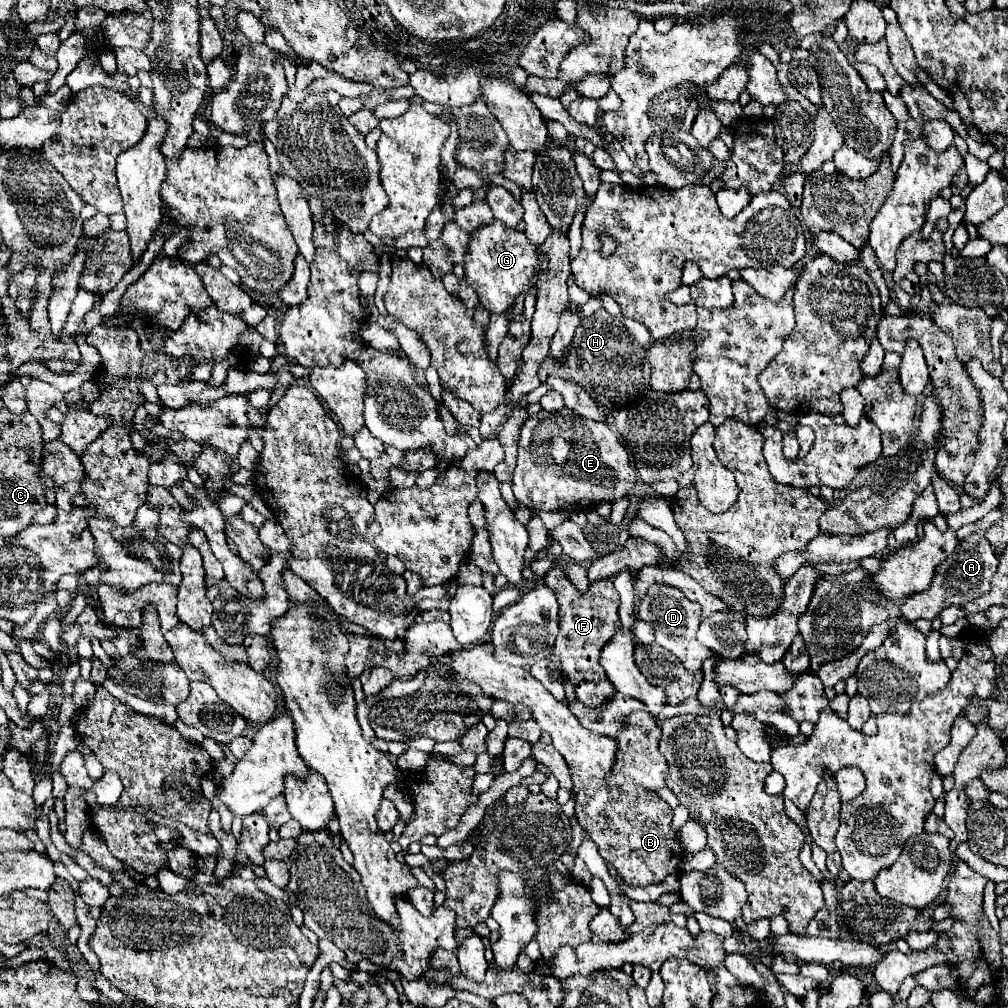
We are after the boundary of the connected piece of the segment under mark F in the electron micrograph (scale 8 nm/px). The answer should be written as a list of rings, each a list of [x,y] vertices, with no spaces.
[[[555,562],[545,572],[545,584],[555,590],[559,600],[559,634],[553,646],[553,662],[551,668],[561,668],[571,684],[575,686],[577,700],[585,706],[603,706],[609,702],[609,696],[615,694],[613,684],[607,680],[601,664],[599,664],[599,648],[615,634],[615,624],[619,624],[619,594],[609,578],[595,580],[587,590],[587,596],[579,596],[575,586],[567,580],[567,574],[561,570],[561,564]]]

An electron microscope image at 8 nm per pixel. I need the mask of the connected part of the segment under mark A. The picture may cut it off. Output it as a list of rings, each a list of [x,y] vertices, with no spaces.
[[[973,532],[963,542],[957,544],[955,552],[947,560],[943,560],[943,564],[939,564],[939,568],[937,568],[937,572],[931,580],[931,586],[905,600],[905,604],[901,606],[899,616],[907,622],[915,622],[919,618],[931,622],[931,620],[935,620],[935,616],[943,608],[947,608],[951,604],[963,606],[965,602],[971,602],[971,600],[979,598],[983,592],[989,592],[991,578],[997,572],[997,564],[999,564],[999,560],[991,550],[989,540],[985,536],[977,536],[977,532]]]

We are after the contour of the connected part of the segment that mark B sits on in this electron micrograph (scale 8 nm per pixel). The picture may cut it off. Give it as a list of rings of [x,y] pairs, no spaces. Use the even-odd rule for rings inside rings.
[[[477,644],[471,648],[463,648],[457,654],[443,654],[435,660],[437,662],[447,660],[447,664],[451,664],[451,668],[459,668],[459,676],[463,676],[465,680],[477,682],[487,696],[493,696],[493,698],[499,698],[499,700],[505,700],[511,704],[519,702],[519,704],[525,704],[527,708],[531,708],[531,718],[541,726],[543,732],[547,732],[553,738],[553,746],[567,760],[567,766],[571,770],[571,778],[573,778],[573,794],[577,796],[575,810],[577,810],[579,824],[585,828],[585,832],[599,846],[599,854],[605,858],[605,862],[617,870],[619,878],[627,886],[647,886],[653,882],[661,882],[667,874],[675,872],[673,870],[673,866],[677,866],[675,856],[683,856],[683,848],[679,844],[677,832],[671,828],[673,810],[655,792],[649,792],[642,786],[607,784],[605,776],[607,776],[607,772],[611,772],[611,764],[615,764],[615,742],[609,736],[603,736],[603,734],[597,734],[597,732],[583,728],[579,724],[579,720],[573,716],[573,712],[569,710],[569,706],[563,702],[557,702],[553,698],[553,694],[547,692],[545,686],[539,680],[535,680],[525,668],[497,662],[493,658],[493,644]]]

